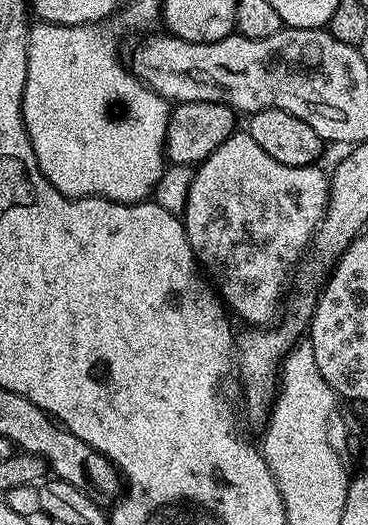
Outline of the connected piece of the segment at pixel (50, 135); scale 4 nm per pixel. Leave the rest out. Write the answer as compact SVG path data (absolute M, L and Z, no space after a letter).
M39 21L38 26L31 25L28 30L26 55L28 56L28 72L26 87L22 97L22 119L26 125L28 136L32 140L32 148L36 152L36 160L40 172L53 184L65 198L107 198L113 202L145 202L153 195L162 171L168 165L166 151L166 129L170 119L171 103L161 98L156 91L143 86L125 65L118 63L114 55L114 46L102 35L103 27L92 26L57 26L51 22Z

